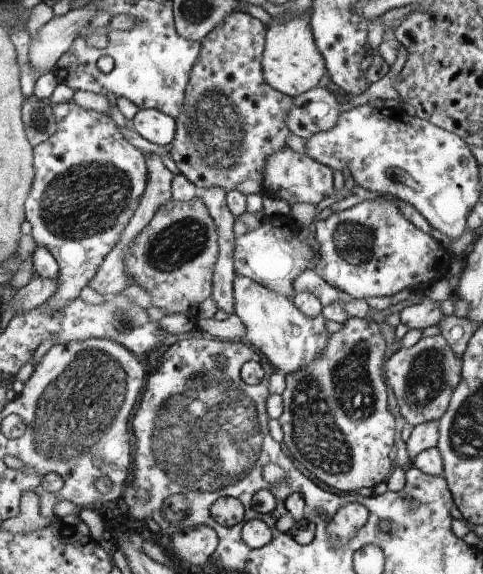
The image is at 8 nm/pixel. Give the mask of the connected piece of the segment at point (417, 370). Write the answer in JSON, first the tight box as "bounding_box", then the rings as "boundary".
{"bounding_box":[385,336,463,425],"boundary":[[[438,336],[422,337],[409,348],[395,348],[395,352],[385,362],[385,376],[393,391],[400,415],[409,425],[439,421],[447,411],[451,395],[461,381],[463,359],[453,354],[445,338]]]}

